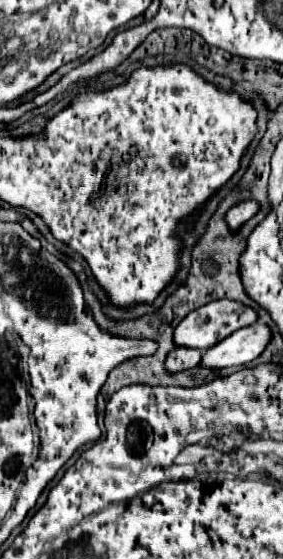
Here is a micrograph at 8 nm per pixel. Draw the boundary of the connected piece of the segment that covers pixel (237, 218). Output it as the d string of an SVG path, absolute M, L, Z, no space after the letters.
M243 201L239 203L237 207L233 207L229 213L227 213L227 223L231 229L239 229L245 221L249 221L251 217L255 217L259 213L259 203L257 201Z

